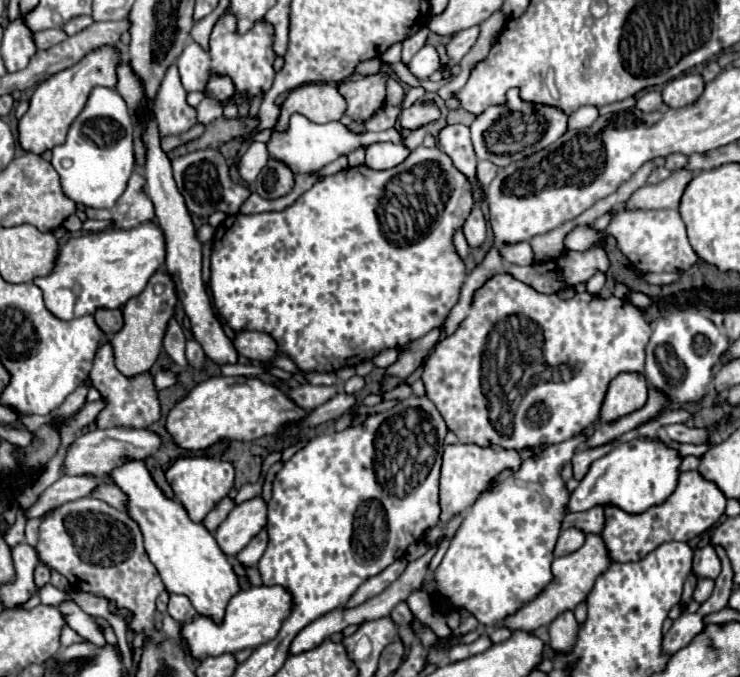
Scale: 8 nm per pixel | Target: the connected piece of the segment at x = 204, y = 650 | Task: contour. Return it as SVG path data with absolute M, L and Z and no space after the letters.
M253 586L249 590L241 590L237 596L229 600L227 614L223 624L215 624L211 618L197 616L193 622L183 624L183 638L187 640L193 658L219 656L225 652L239 652L243 648L257 648L261 644L271 642L281 630L283 620L293 610L293 596L283 586Z

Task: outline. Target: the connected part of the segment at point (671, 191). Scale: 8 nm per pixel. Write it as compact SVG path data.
M675 170L667 180L663 180L657 186L643 186L639 188L629 200L627 208L629 210L651 210L651 208L677 208L679 200L683 196L683 190L691 182L695 174L691 170Z

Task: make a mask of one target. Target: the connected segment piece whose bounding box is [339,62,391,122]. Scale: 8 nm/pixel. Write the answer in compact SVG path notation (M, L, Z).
M381 64L377 74L363 76L361 80L343 80L339 84L339 92L347 100L347 116L357 122L369 120L385 100L385 82L391 76L389 64Z

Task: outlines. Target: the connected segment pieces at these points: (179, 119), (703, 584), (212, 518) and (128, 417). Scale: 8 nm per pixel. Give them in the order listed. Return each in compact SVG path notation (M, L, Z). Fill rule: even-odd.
M171 66L161 82L159 94L155 98L153 114L161 136L183 134L197 122L197 112L185 102L185 88L181 86L177 66Z
M701 578L701 580L697 582L697 588L695 588L695 594L693 594L693 600L699 602L699 604L703 604L703 602L711 596L713 586L715 586L713 580L709 580L709 578Z
M223 498L223 500L207 514L207 518L203 520L203 526L205 526L209 532L213 532L213 530L227 518L227 514L231 512L233 506L235 506L235 502L233 502L231 498Z
M105 342L93 360L91 370L93 386L99 390L101 400L105 402L105 408L97 414L97 428L113 428L113 426L127 426L127 428L149 428L155 424L161 416L161 404L159 404L159 392L155 388L153 376L149 372L137 374L137 376L123 376L113 362L113 348L109 342Z

